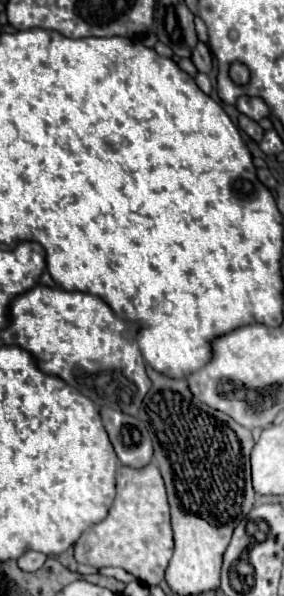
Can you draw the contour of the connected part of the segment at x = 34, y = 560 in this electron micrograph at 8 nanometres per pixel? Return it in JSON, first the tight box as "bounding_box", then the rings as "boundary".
{"bounding_box":[18,551,46,571],"boundary":[[[26,551],[20,559],[18,559],[18,567],[22,571],[38,571],[46,561],[46,555],[44,553],[38,553],[38,551]]]}

